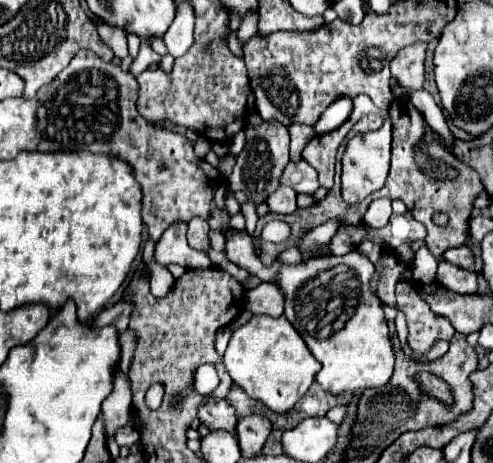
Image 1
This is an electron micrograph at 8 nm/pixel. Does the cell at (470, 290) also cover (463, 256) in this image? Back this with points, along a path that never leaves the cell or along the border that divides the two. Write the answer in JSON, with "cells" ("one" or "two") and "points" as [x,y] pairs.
{"cells":"two","points":[[441,260],[450,262],[455,266],[460,266],[461,268],[474,269]]}

